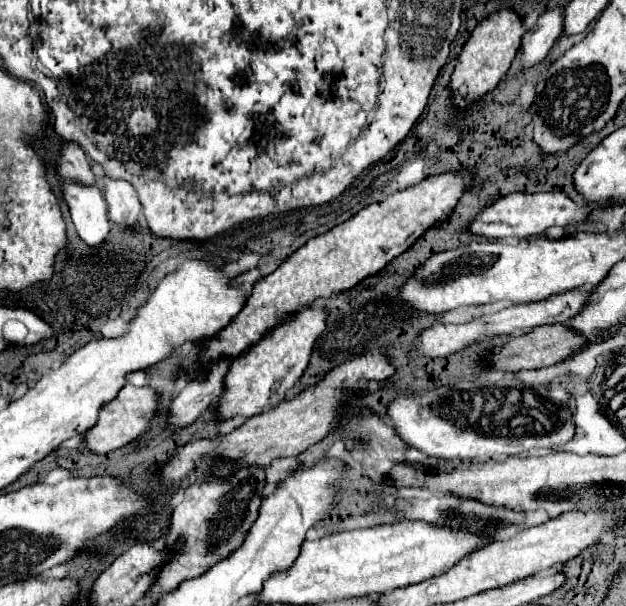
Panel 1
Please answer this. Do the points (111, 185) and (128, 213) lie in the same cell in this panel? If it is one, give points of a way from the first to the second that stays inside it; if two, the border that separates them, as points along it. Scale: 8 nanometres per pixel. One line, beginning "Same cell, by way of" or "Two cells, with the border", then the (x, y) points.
Same cell, by way of (116, 202)

